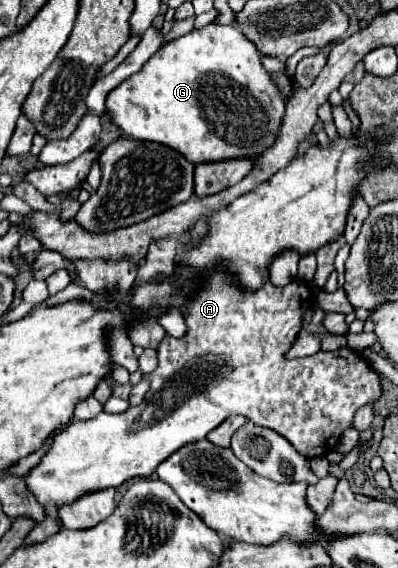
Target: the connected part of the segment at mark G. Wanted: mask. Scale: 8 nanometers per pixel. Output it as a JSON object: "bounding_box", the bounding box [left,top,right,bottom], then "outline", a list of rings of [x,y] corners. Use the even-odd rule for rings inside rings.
{"bounding_box":[106,23,284,163],"outline":[[[210,23],[164,43],[138,73],[124,79],[106,97],[112,123],[128,137],[168,145],[192,163],[224,161],[236,157],[258,157],[274,143],[274,135],[284,115],[284,97],[276,89],[270,73],[260,63],[260,51],[236,27]]]}

